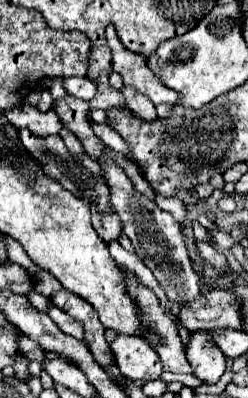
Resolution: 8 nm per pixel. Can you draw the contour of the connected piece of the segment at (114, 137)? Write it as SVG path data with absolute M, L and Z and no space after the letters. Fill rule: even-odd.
M91 122L91 128L93 128L93 132L105 142L105 144L109 144L113 150L117 150L117 152L123 152L127 158L129 158L129 150L127 150L127 144L125 144L125 140L115 132L115 130L111 130L107 124L95 124L95 122Z

